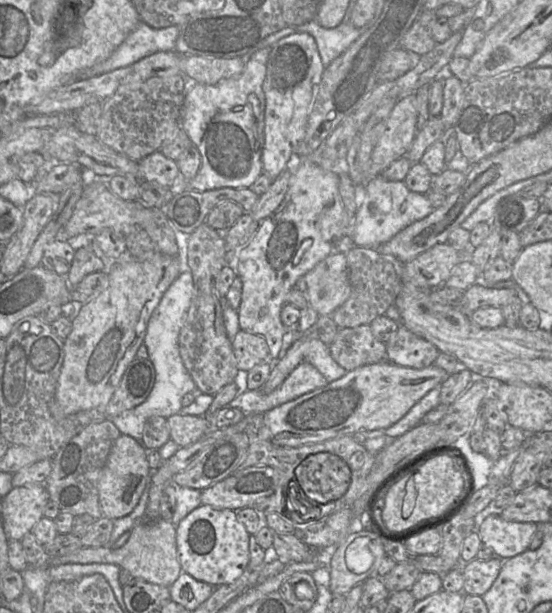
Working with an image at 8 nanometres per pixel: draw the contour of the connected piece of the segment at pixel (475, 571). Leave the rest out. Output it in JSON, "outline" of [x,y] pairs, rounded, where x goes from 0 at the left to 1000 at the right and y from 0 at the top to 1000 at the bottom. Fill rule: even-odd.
{"outline":[[[900,909],[886,915],[855,914],[835,920],[841,941],[837,967],[873,974],[891,956],[904,938],[909,914]]]}

